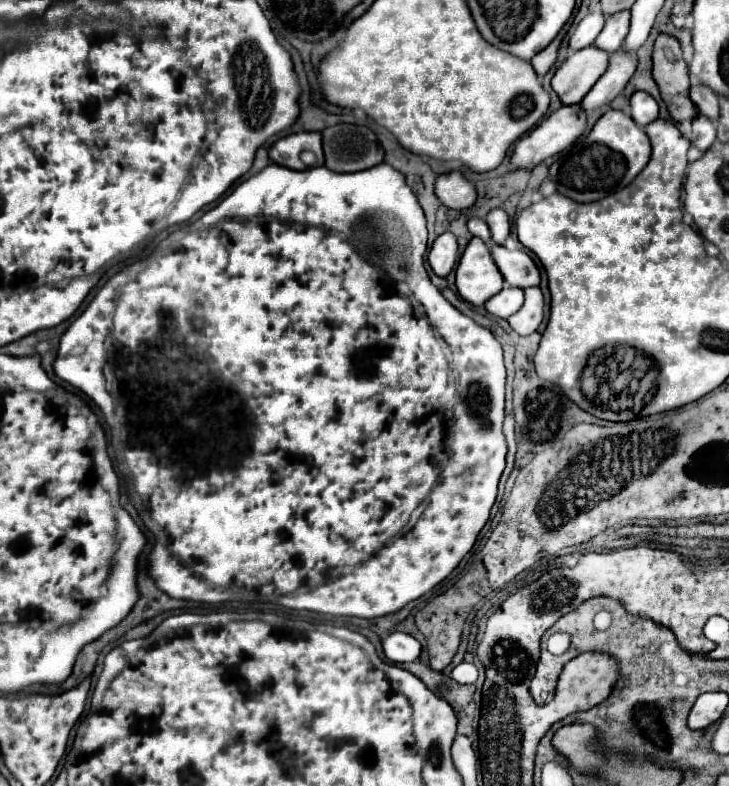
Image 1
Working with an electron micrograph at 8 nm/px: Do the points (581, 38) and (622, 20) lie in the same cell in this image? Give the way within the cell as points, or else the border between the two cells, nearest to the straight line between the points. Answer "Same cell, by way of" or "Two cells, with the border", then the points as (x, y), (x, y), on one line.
Two cells, with the border (595, 44), (596, 37), (598, 37), (598, 35), (600, 35), (600, 33), (602, 32), (602, 29), (604, 29), (607, 16)

